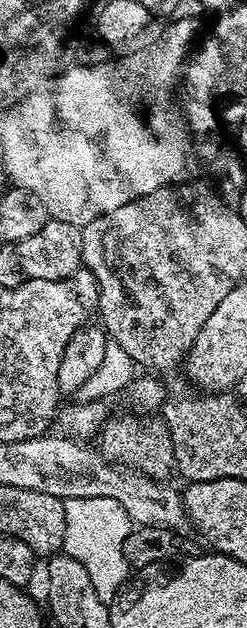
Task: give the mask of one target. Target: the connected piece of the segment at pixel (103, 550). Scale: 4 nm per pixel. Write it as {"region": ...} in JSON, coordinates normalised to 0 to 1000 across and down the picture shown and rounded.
{"region":[[[291,793],[259,796],[263,849],[255,884],[324,895],[381,932],[405,957],[445,962],[522,922],[526,901],[506,892],[502,866],[543,839],[494,803],[462,793]]]}

